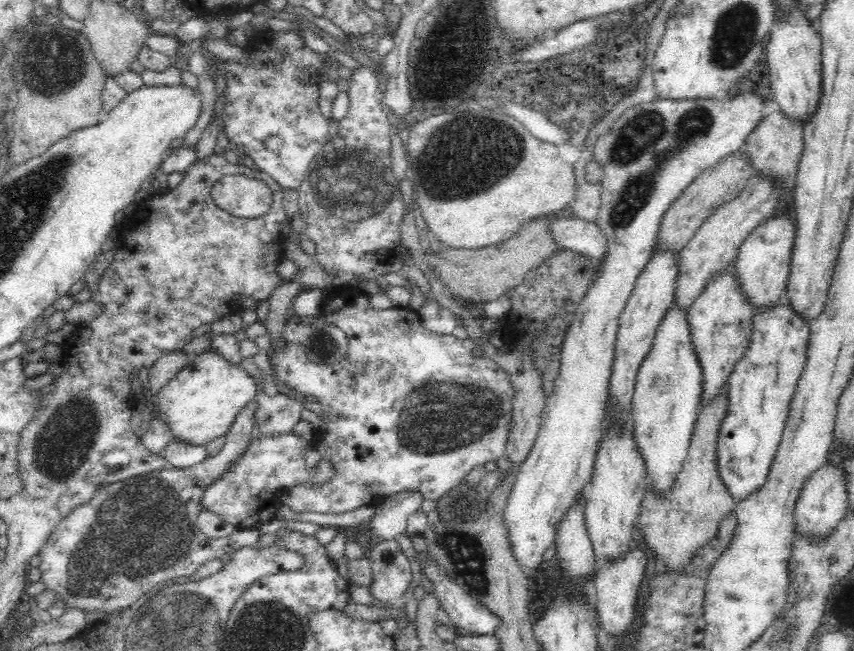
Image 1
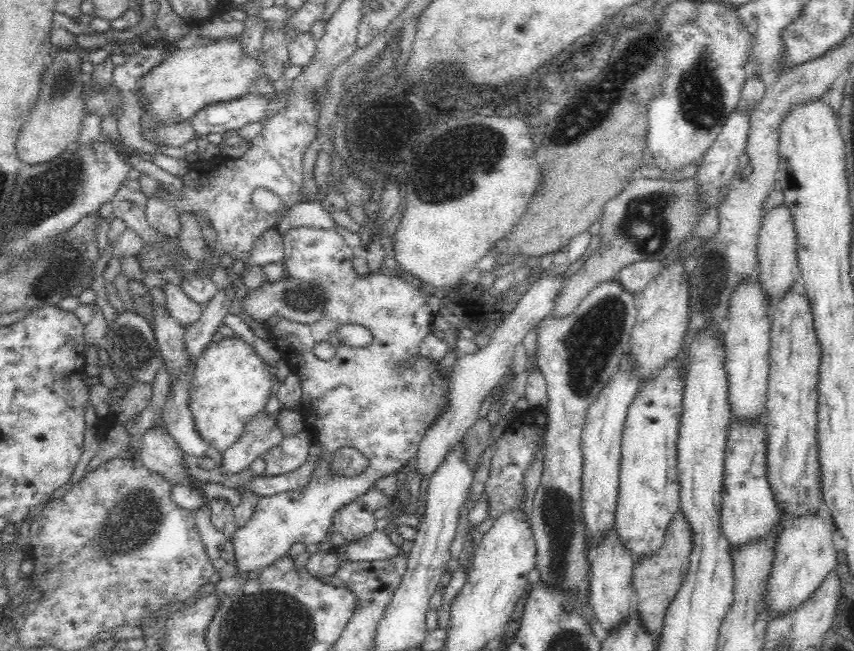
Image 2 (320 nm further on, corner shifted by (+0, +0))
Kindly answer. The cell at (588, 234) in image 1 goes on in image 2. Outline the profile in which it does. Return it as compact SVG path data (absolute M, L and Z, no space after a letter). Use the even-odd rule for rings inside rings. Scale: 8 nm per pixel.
M642 260L629 264L627 267L621 268L616 276L623 287L631 293L642 292L651 280L659 277L669 264L664 264L663 260Z

